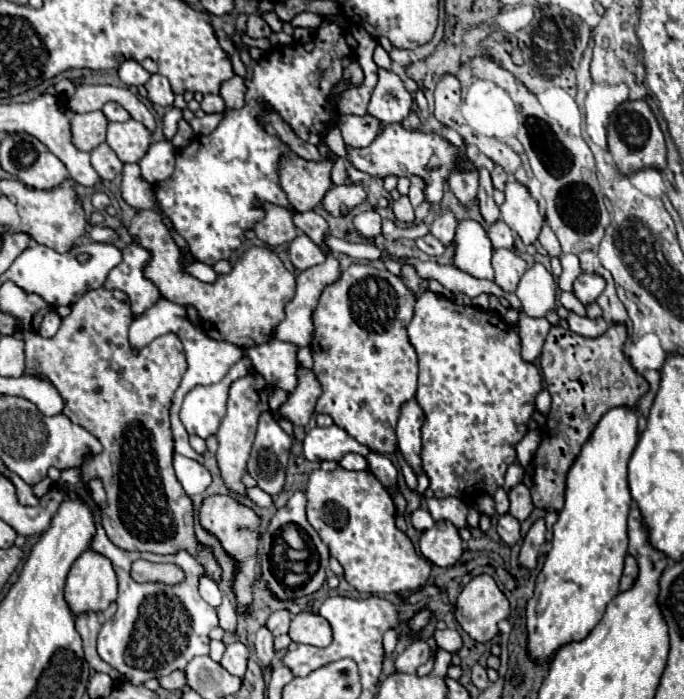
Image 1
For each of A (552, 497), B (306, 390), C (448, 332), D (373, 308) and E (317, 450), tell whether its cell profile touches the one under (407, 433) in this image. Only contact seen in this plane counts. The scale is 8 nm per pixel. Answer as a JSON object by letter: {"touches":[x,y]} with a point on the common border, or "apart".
{"A":"apart","B":"apart","C":{"touches":[420,431]},"D":{"touches":[397,419]},"E":"apart"}

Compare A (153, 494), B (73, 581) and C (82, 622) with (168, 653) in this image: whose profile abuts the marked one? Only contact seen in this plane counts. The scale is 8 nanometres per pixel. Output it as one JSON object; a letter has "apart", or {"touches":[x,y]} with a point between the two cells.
{"A":{"touches":[138,551]},"B":{"touches":[113,569]},"C":{"touches":[104,659]}}

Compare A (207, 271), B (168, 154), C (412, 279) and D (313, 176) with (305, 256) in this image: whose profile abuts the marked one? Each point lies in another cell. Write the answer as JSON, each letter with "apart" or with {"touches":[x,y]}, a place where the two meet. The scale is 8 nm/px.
{"A":"apart","B":"apart","C":"apart","D":"apart"}

